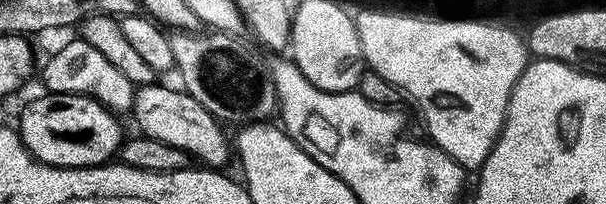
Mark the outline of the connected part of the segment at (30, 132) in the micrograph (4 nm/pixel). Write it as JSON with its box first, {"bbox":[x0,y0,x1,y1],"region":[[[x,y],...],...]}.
{"bbox":[17,92,124,168],"region":[[[47,92],[27,104],[19,116],[17,131],[23,145],[50,168],[98,168],[118,153],[124,142],[123,124],[118,115],[101,101],[81,94]]]}

